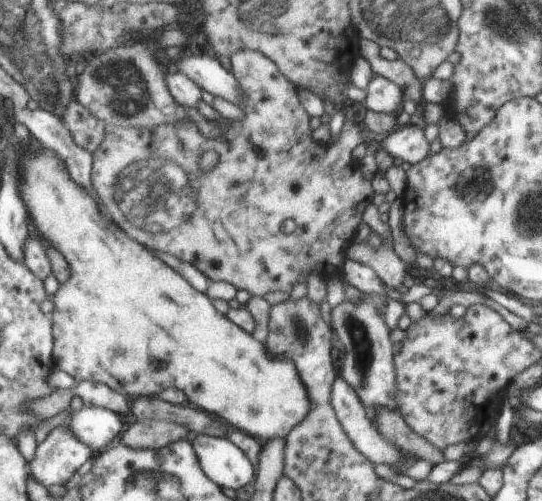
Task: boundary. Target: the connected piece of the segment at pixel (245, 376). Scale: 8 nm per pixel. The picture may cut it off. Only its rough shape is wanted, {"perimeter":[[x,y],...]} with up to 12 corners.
{"perimeter":[[33,138],[23,200],[65,256],[55,368],[180,388],[258,441],[293,361],[130,237]]}

